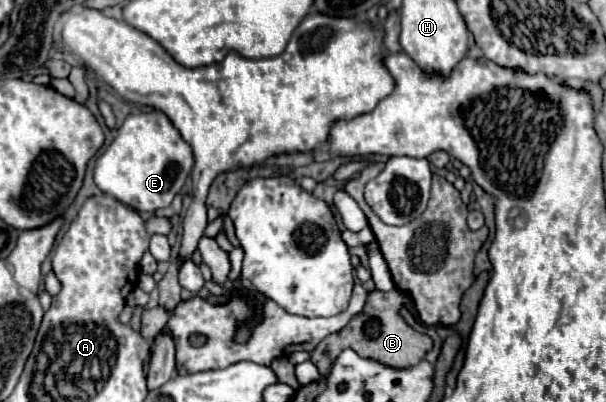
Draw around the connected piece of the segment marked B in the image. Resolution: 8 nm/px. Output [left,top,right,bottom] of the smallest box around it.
[312,290,432,378]

